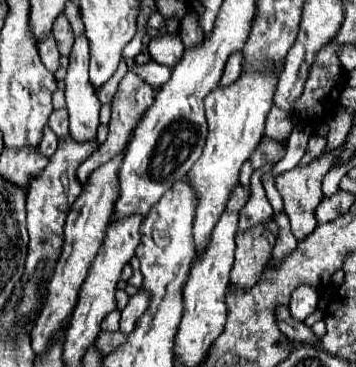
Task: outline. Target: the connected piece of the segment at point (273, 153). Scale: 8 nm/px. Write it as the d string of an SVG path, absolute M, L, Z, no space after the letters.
M264 136L260 140L260 144L256 146L256 150L252 152L250 162L252 162L254 170L258 170L258 168L262 168L262 164L278 162L282 156L284 156L284 148L276 140L270 140L268 136Z

